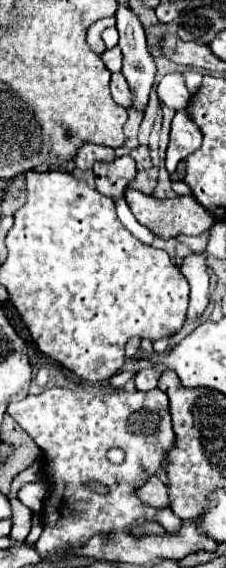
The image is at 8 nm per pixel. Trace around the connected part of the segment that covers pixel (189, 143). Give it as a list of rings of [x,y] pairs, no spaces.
[[[177,110],[171,122],[171,140],[169,140],[167,158],[165,158],[165,166],[169,174],[173,174],[177,164],[185,156],[195,152],[199,144],[201,144],[201,130],[195,126],[195,122],[189,118],[185,110]]]

